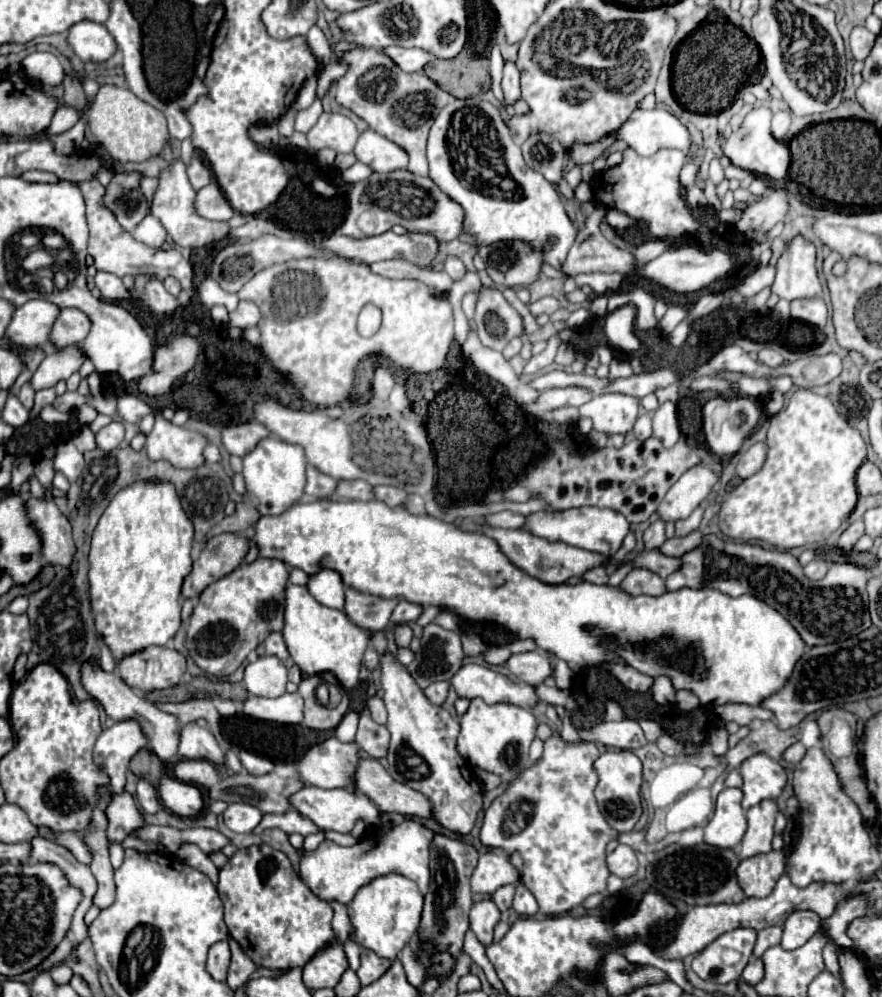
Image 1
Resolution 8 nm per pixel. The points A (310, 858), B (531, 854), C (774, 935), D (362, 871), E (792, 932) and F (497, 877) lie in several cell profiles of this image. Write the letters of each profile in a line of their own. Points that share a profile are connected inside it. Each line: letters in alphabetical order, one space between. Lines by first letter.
A D
B
C
E
F

